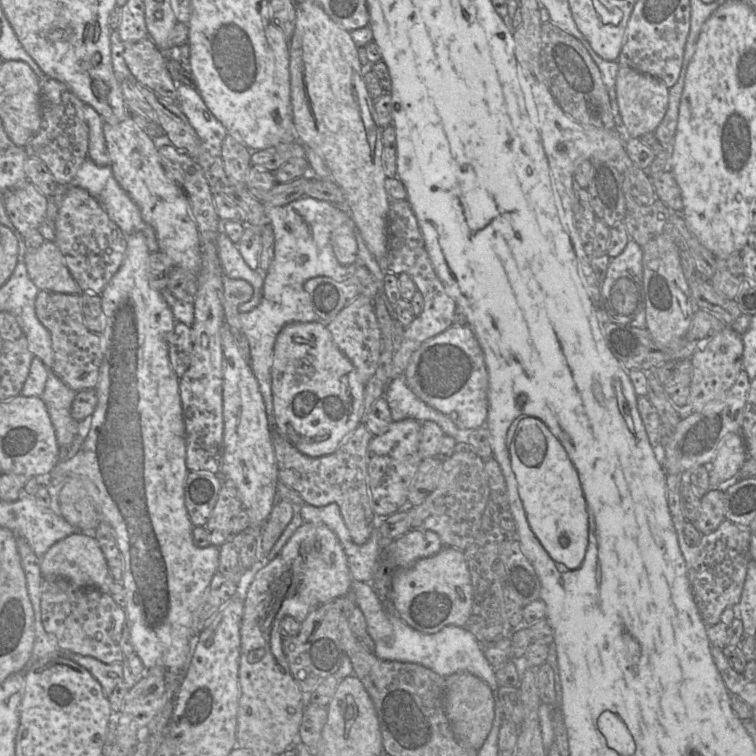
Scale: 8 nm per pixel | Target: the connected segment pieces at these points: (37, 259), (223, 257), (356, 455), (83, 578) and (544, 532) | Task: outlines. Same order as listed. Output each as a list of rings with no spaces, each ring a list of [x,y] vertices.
[[[45,240],[35,251],[27,250],[24,260],[28,275],[39,290],[63,294],[82,293],[53,241]]]
[[[221,229],[216,237],[218,255],[223,269],[223,274],[232,279],[241,279],[248,282],[253,288],[251,299],[238,307],[240,313],[246,313],[258,306],[262,299],[264,273],[252,270],[241,256],[238,246],[228,238]]]
[[[276,421],[271,440],[275,451],[278,467],[278,477],[288,487],[297,491],[304,502],[314,506],[325,506],[336,503],[341,511],[343,520],[349,530],[353,542],[362,545],[368,541],[371,533],[379,519],[373,508],[368,485],[368,446],[373,437],[364,423],[359,423],[356,429],[338,446],[338,448],[327,455],[311,457],[300,452],[278,431]]]
[[[76,532],[52,545],[41,559],[43,577],[62,577],[79,589],[96,588],[110,594],[114,579],[93,533]]]
[[[525,417],[509,445],[509,455],[530,528],[555,562],[577,569],[588,549],[589,521],[578,472],[566,450],[542,421]]]

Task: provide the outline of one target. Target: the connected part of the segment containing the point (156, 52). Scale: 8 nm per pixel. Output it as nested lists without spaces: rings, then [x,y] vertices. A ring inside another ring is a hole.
[[[150,37],[126,44],[123,57],[137,82],[167,100],[177,102],[176,83],[166,66],[167,55],[155,45]]]

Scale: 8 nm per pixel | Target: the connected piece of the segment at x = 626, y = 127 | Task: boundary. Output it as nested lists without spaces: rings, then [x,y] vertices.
[[[619,65],[616,76],[616,97],[623,123],[622,130],[626,137],[639,138],[657,129],[668,109],[669,89],[655,77]]]

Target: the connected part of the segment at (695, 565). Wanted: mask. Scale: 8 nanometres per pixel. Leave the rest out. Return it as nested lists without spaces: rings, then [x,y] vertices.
[[[666,475],[667,503],[678,543],[684,557],[688,579],[693,598],[702,620],[708,626],[720,622],[723,611],[728,607],[737,606],[747,573],[750,558],[750,539],[752,532],[724,519],[719,527],[709,534],[702,534],[701,541],[696,547],[689,546],[685,541],[684,526],[686,522],[681,505],[681,486],[686,475]]]

